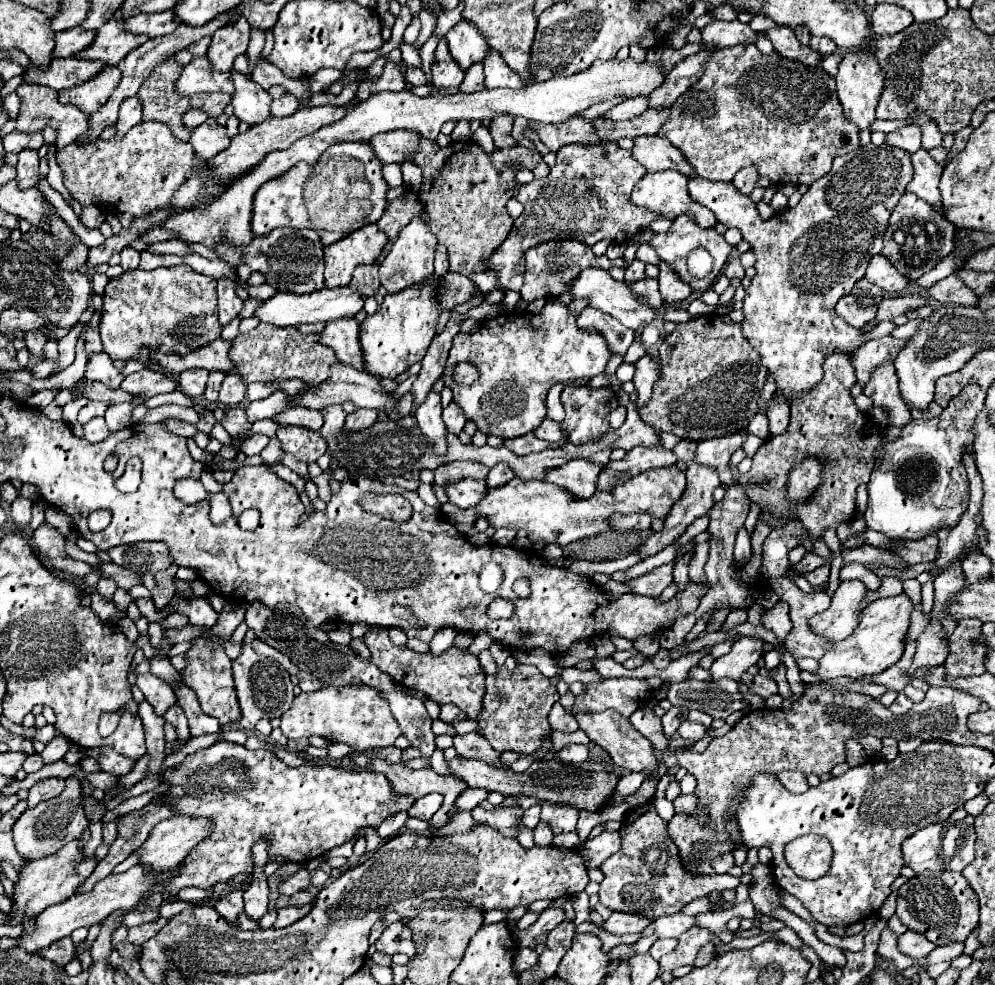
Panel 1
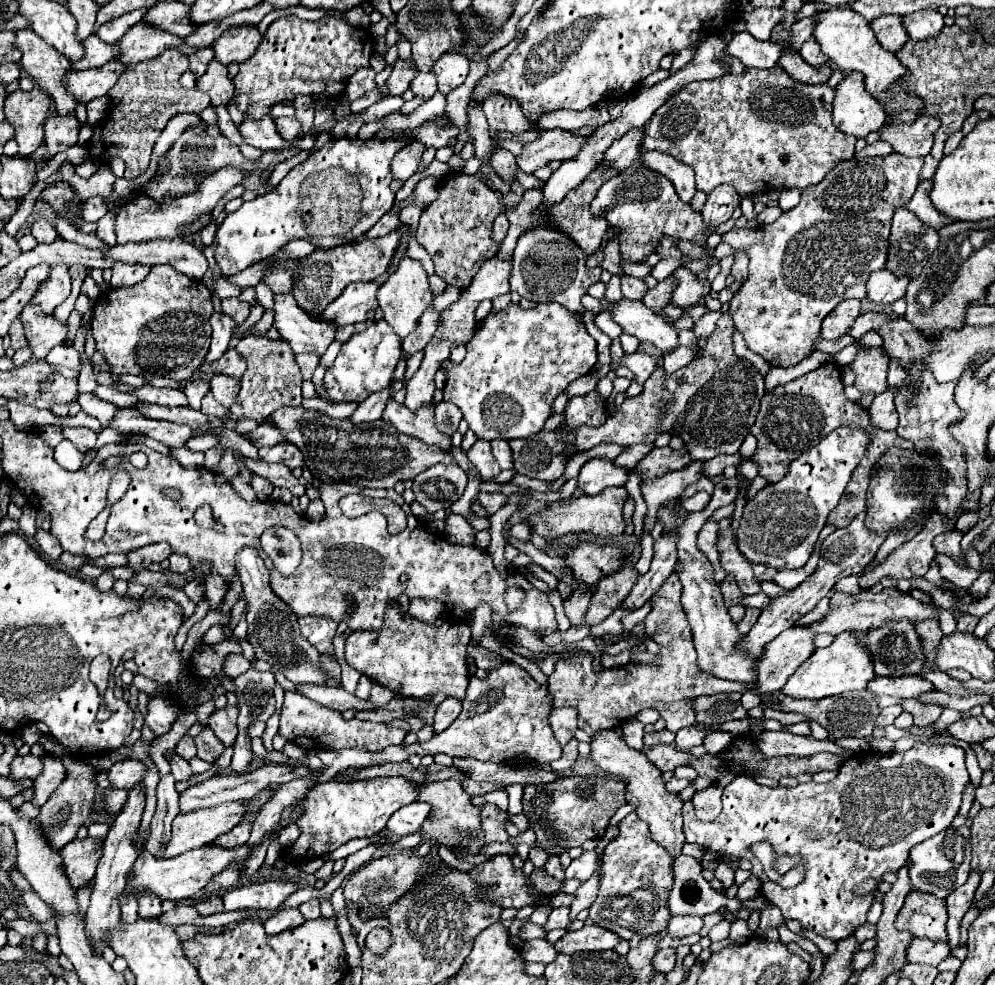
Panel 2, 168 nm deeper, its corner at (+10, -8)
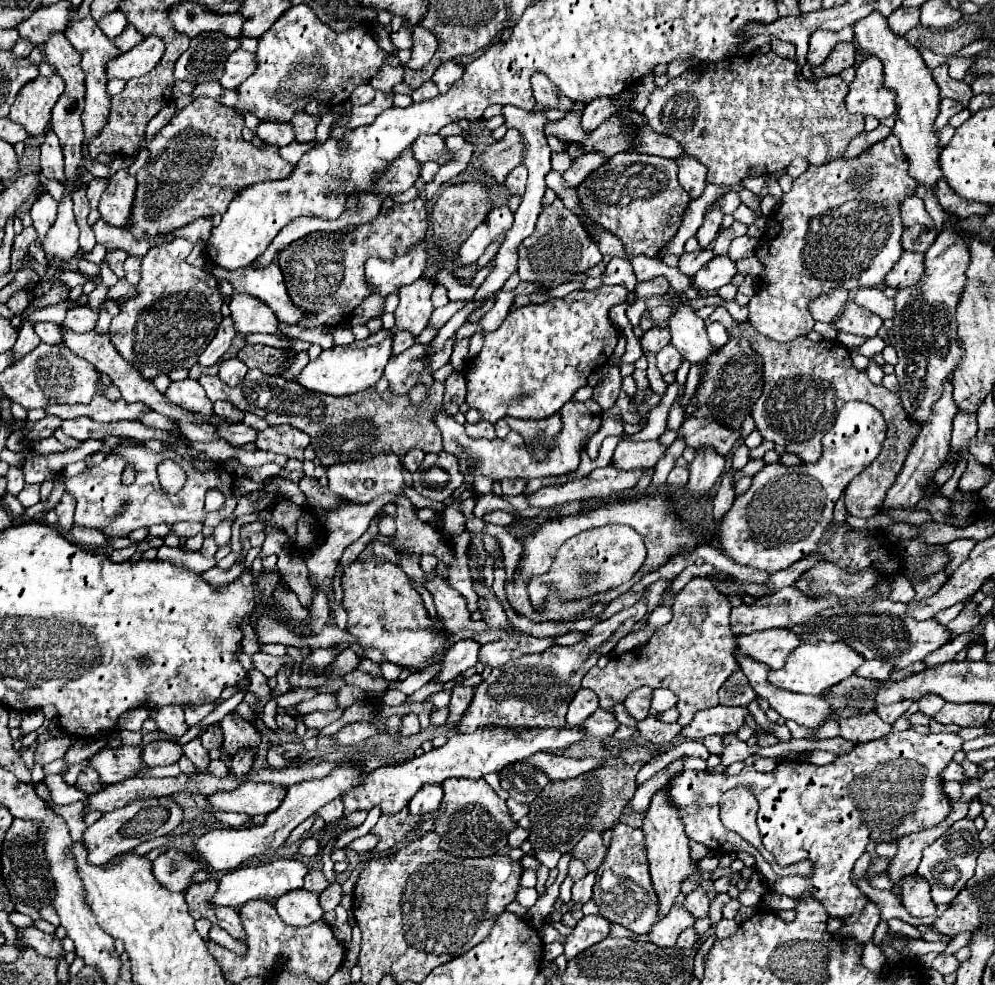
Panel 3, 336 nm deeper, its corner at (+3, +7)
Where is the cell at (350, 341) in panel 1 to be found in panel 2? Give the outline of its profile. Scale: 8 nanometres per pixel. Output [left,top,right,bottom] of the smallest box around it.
[274,294,334,356]

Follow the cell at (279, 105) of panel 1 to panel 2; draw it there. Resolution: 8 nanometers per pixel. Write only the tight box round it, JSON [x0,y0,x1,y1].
[276,118,302,140]

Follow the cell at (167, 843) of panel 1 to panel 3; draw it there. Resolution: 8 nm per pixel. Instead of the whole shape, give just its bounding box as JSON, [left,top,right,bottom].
[207,783,287,815]

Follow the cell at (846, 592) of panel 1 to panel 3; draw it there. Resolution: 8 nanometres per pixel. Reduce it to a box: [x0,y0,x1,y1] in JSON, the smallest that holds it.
[739,629,803,669]

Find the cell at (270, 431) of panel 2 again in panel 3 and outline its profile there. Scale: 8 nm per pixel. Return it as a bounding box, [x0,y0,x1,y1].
[219,423,257,447]

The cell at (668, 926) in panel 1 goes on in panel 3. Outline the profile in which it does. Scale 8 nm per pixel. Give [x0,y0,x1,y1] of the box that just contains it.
[683,889,709,919]

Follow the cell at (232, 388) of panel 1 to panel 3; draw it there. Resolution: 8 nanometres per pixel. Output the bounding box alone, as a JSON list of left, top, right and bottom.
[219,357,249,387]

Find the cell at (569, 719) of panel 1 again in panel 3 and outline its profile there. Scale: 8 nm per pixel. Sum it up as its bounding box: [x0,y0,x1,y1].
[567,689,599,725]

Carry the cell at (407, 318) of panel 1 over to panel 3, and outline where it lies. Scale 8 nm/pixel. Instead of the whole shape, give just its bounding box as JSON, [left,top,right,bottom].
[297,329,393,395]

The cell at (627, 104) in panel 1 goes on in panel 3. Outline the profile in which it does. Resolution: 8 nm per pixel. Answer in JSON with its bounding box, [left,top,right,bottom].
[533,73,575,111]

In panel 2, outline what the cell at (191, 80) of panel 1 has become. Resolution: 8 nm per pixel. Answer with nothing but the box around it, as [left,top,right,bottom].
[198,60,234,106]

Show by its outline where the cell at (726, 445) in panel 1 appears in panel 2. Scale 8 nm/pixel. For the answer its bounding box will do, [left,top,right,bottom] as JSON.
[640,462,702,530]

